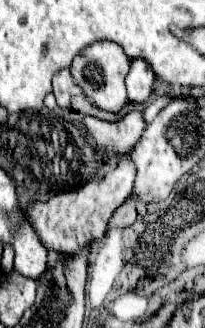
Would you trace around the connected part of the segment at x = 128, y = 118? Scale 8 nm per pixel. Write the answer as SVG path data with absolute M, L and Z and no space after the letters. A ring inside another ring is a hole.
M132 110L118 122L108 122L108 120L100 120L94 116L86 116L84 124L92 138L92 144L100 152L104 152L106 156L120 156L132 150L132 146L140 140L146 120L140 110Z

